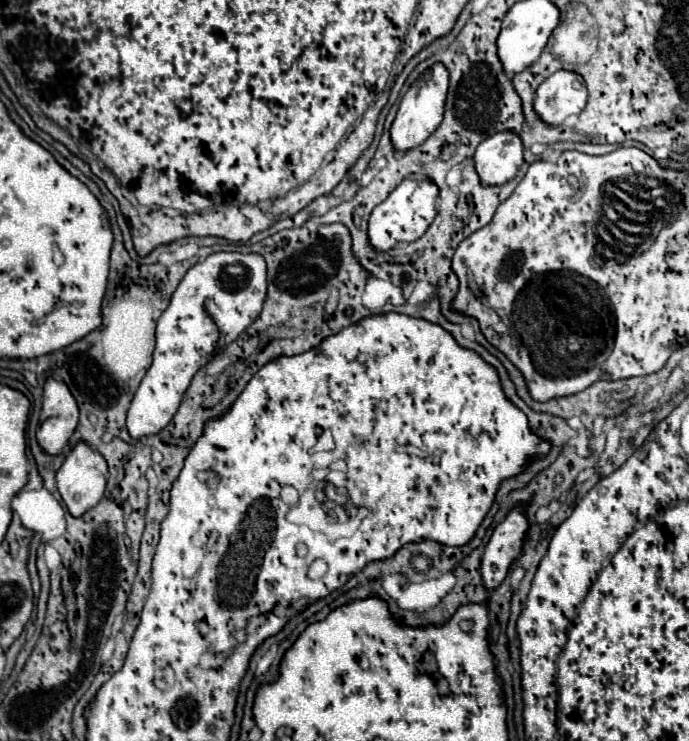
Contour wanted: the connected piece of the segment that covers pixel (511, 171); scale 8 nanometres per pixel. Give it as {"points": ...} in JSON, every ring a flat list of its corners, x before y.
{"points":[[504,130,486,138,474,156,476,172,486,186,500,186,518,174,522,160,522,140,516,132]]}

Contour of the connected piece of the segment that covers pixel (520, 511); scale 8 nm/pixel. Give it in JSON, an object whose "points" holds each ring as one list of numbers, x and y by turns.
{"points":[[514,508,502,524,496,526,490,542,484,548,480,571,484,586,495,589,508,574,510,564,520,556,522,542,528,530,524,508]]}

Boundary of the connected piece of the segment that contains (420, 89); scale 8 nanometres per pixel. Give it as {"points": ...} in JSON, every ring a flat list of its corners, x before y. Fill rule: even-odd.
{"points":[[434,64,432,68,428,68,412,86,410,90,404,94,396,120,390,128,390,136,392,136,392,146,400,152,406,152,410,148,420,146,442,122,444,116,444,102,446,102,446,92,448,92,448,70,444,68,444,64]]}

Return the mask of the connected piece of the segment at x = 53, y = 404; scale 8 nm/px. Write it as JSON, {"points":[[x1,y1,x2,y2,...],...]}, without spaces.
{"points":[[46,380,40,420,42,424,36,432,40,446,48,454,60,454,78,424,78,404,64,382]]}

